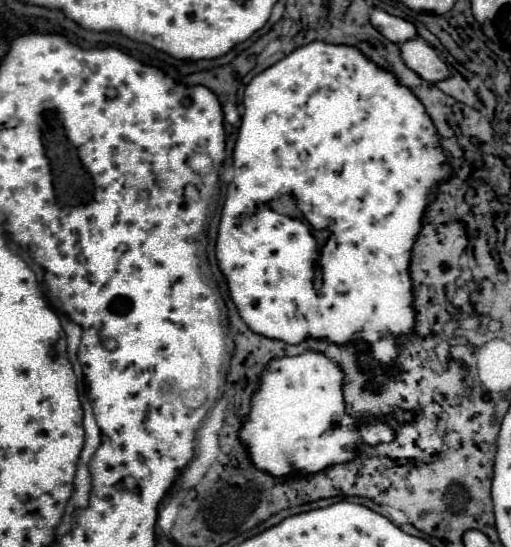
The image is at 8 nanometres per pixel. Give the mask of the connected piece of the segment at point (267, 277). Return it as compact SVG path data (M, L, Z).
M323 41L297 47L287 57L255 75L245 89L243 105L245 113L233 153L235 177L227 191L217 237L217 261L223 275L227 277L229 295L237 305L239 315L257 335L267 335L269 339L279 339L289 345L297 345L309 337L327 339L327 343L363 341L367 343L367 351L359 351L359 369L363 373L371 371L371 363L377 363L377 367L391 367L391 363L395 363L395 355L399 355L399 343L395 343L395 335L411 331L411 323L415 323L415 311L411 311L411 275L407 275L411 243L415 243L415 235L419 235L423 227L423 211L427 211L427 203L431 203L431 191L435 191L435 183L443 183L443 179L451 179L451 175L455 175L451 167L447 167L447 155L439 151L441 139L435 131L435 125L431 123L431 117L427 115L423 103L419 103L419 99L415 99L407 87L395 83L395 75L391 75L391 71L379 71L379 67L375 67L367 55L355 51L355 47Z

